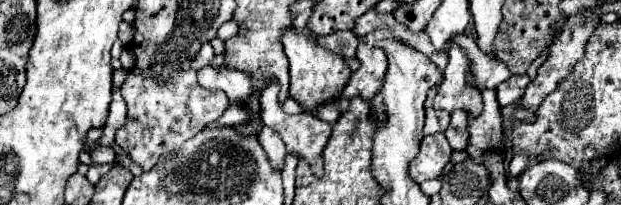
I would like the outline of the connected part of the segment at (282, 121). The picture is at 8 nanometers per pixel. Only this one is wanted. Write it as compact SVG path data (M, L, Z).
M268 80L262 86L260 98L258 98L260 100L260 108L262 108L262 122L282 136L288 152L294 152L296 156L306 158L310 162L310 166L318 170L316 176L322 176L322 172L324 172L324 168L322 168L322 150L324 150L324 146L326 146L326 142L328 142L330 134L332 134L332 124L328 124L324 120L318 120L316 116L304 116L304 114L290 116L290 114L286 114L282 110L282 102L278 100L278 90L280 90L280 82L278 80Z

